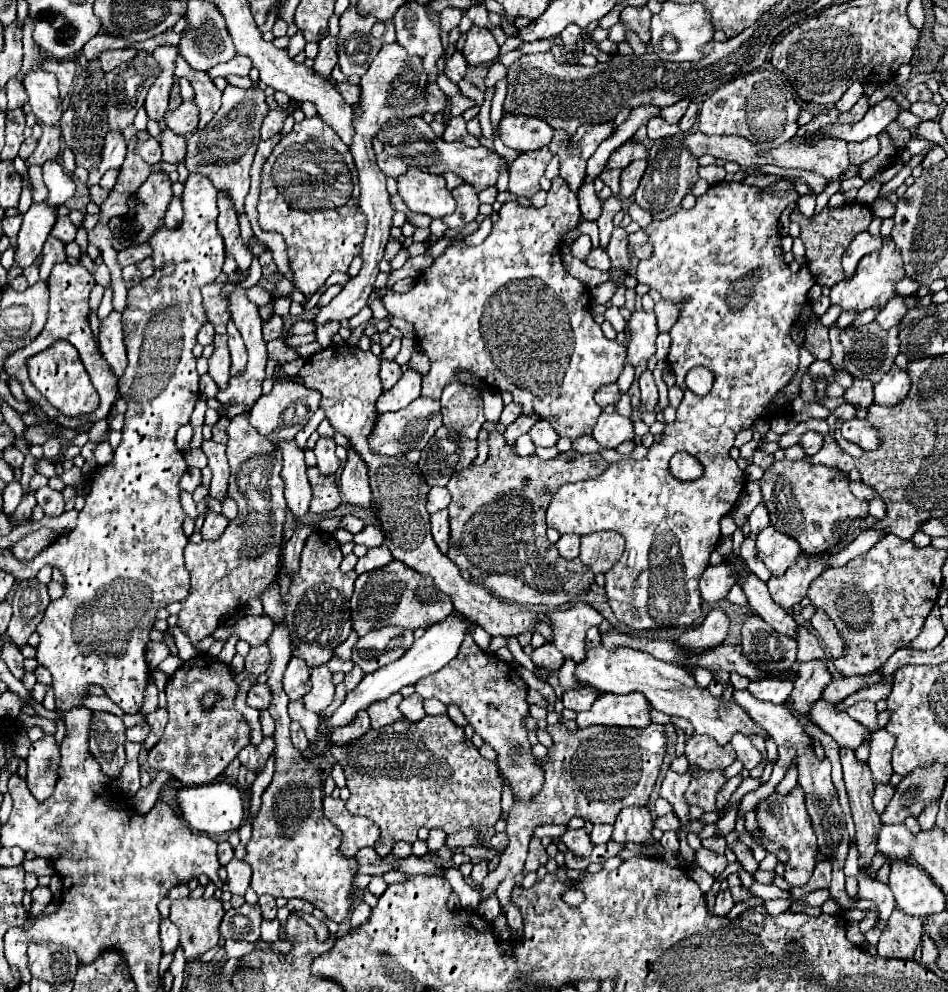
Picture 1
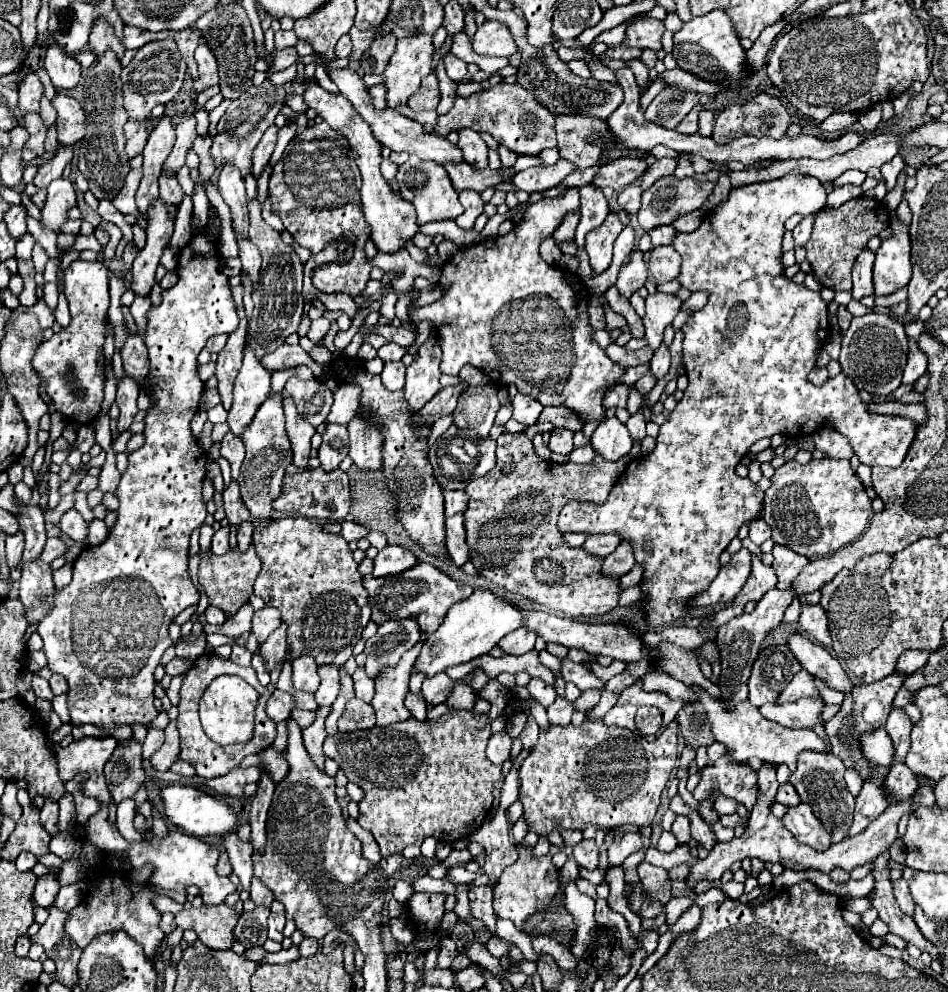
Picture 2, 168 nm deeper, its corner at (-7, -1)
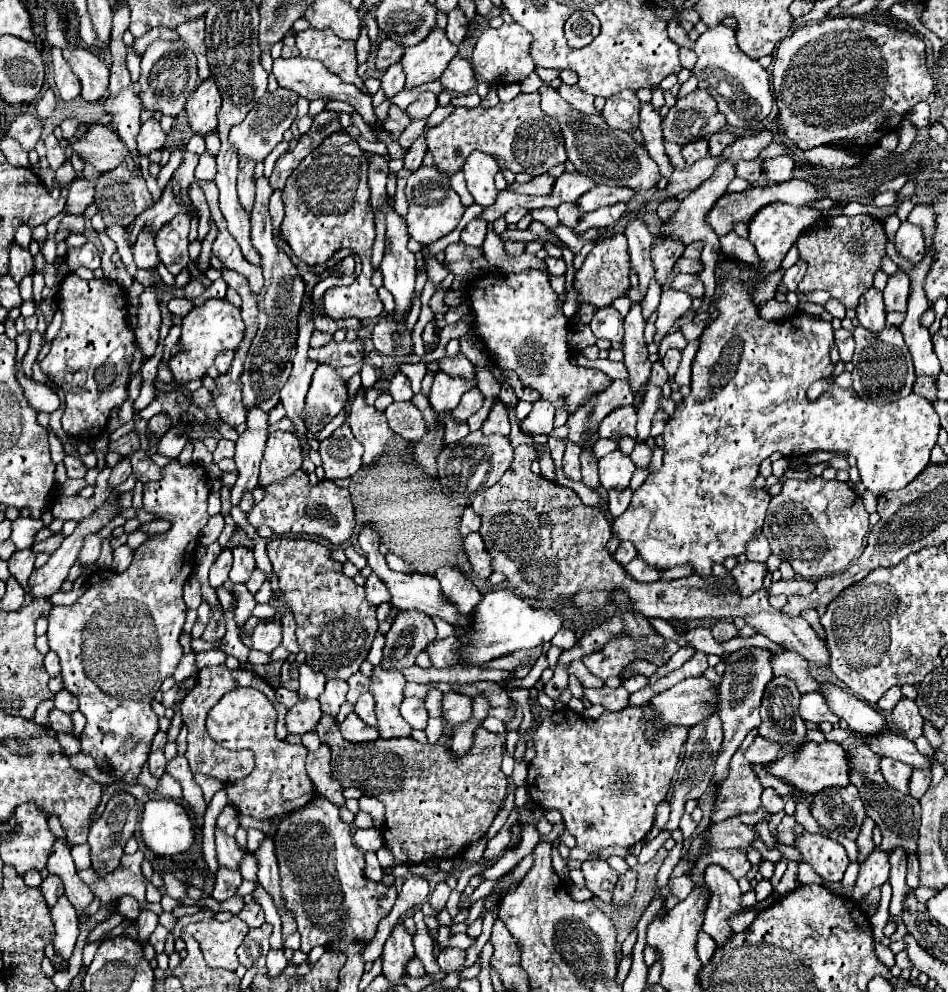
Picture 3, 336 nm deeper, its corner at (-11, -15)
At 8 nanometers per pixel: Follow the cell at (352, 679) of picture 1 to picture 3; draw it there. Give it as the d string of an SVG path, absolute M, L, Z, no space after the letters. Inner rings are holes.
M366 691L366 693L360 695L360 699L358 699L354 711L356 711L356 715L358 715L364 723L368 723L368 725L376 725L376 715L374 715L374 697L372 697L370 691Z

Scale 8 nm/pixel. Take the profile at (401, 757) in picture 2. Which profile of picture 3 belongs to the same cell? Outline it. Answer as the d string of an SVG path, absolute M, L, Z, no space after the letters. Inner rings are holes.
M322 715L316 733L332 747L332 775L342 787L356 787L368 797L376 797L386 807L386 823L382 829L384 847L394 855L396 865L414 865L428 859L454 859L460 857L472 843L482 839L502 807L508 793L508 777L502 773L500 763L504 757L504 737L484 727L474 731L472 749L466 755L456 755L440 743L422 745L412 737L376 739L368 743L344 741L338 725L330 715Z

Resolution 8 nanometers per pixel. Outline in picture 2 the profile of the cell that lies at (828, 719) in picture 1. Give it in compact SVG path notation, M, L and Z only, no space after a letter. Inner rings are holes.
M884 729L862 735L862 753L882 767L892 767L894 763L894 745L890 745L890 735Z

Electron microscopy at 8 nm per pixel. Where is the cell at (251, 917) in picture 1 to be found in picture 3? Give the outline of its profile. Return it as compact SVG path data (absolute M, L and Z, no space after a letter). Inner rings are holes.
M264 923L258 929L250 929L238 947L238 957L244 967L266 967L266 951L270 951L270 933L272 925Z

